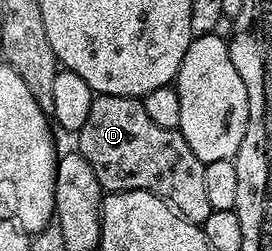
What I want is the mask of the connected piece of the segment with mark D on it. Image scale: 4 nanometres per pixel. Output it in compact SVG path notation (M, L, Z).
M97 95L90 106L85 124L75 138L77 138L75 147L86 158L86 162L94 166L94 174L98 174L98 182L105 193L129 192L130 190L152 192L164 199L167 204L172 205L191 224L202 226L206 218L210 218L213 210L202 178L204 163L196 157L194 150L190 150L186 138L182 138L179 130L157 126L146 114L143 103L139 99L131 96Z

